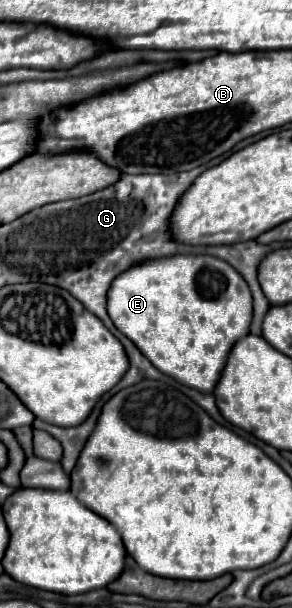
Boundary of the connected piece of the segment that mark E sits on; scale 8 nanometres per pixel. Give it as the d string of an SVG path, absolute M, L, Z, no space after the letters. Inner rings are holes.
M174 256L150 266L138 266L114 282L110 288L110 318L116 328L128 336L138 350L166 376L204 394L212 394L228 354L240 338L250 334L252 322L252 294L246 280L220 258L214 256Z

